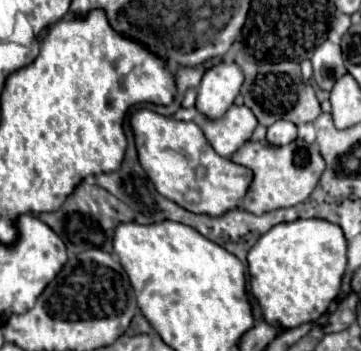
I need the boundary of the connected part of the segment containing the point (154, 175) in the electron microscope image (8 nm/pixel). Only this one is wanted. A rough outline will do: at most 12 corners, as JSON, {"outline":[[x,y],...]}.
{"outline":[[131,114],[139,164],[195,214],[239,206],[251,170],[195,122]]}

